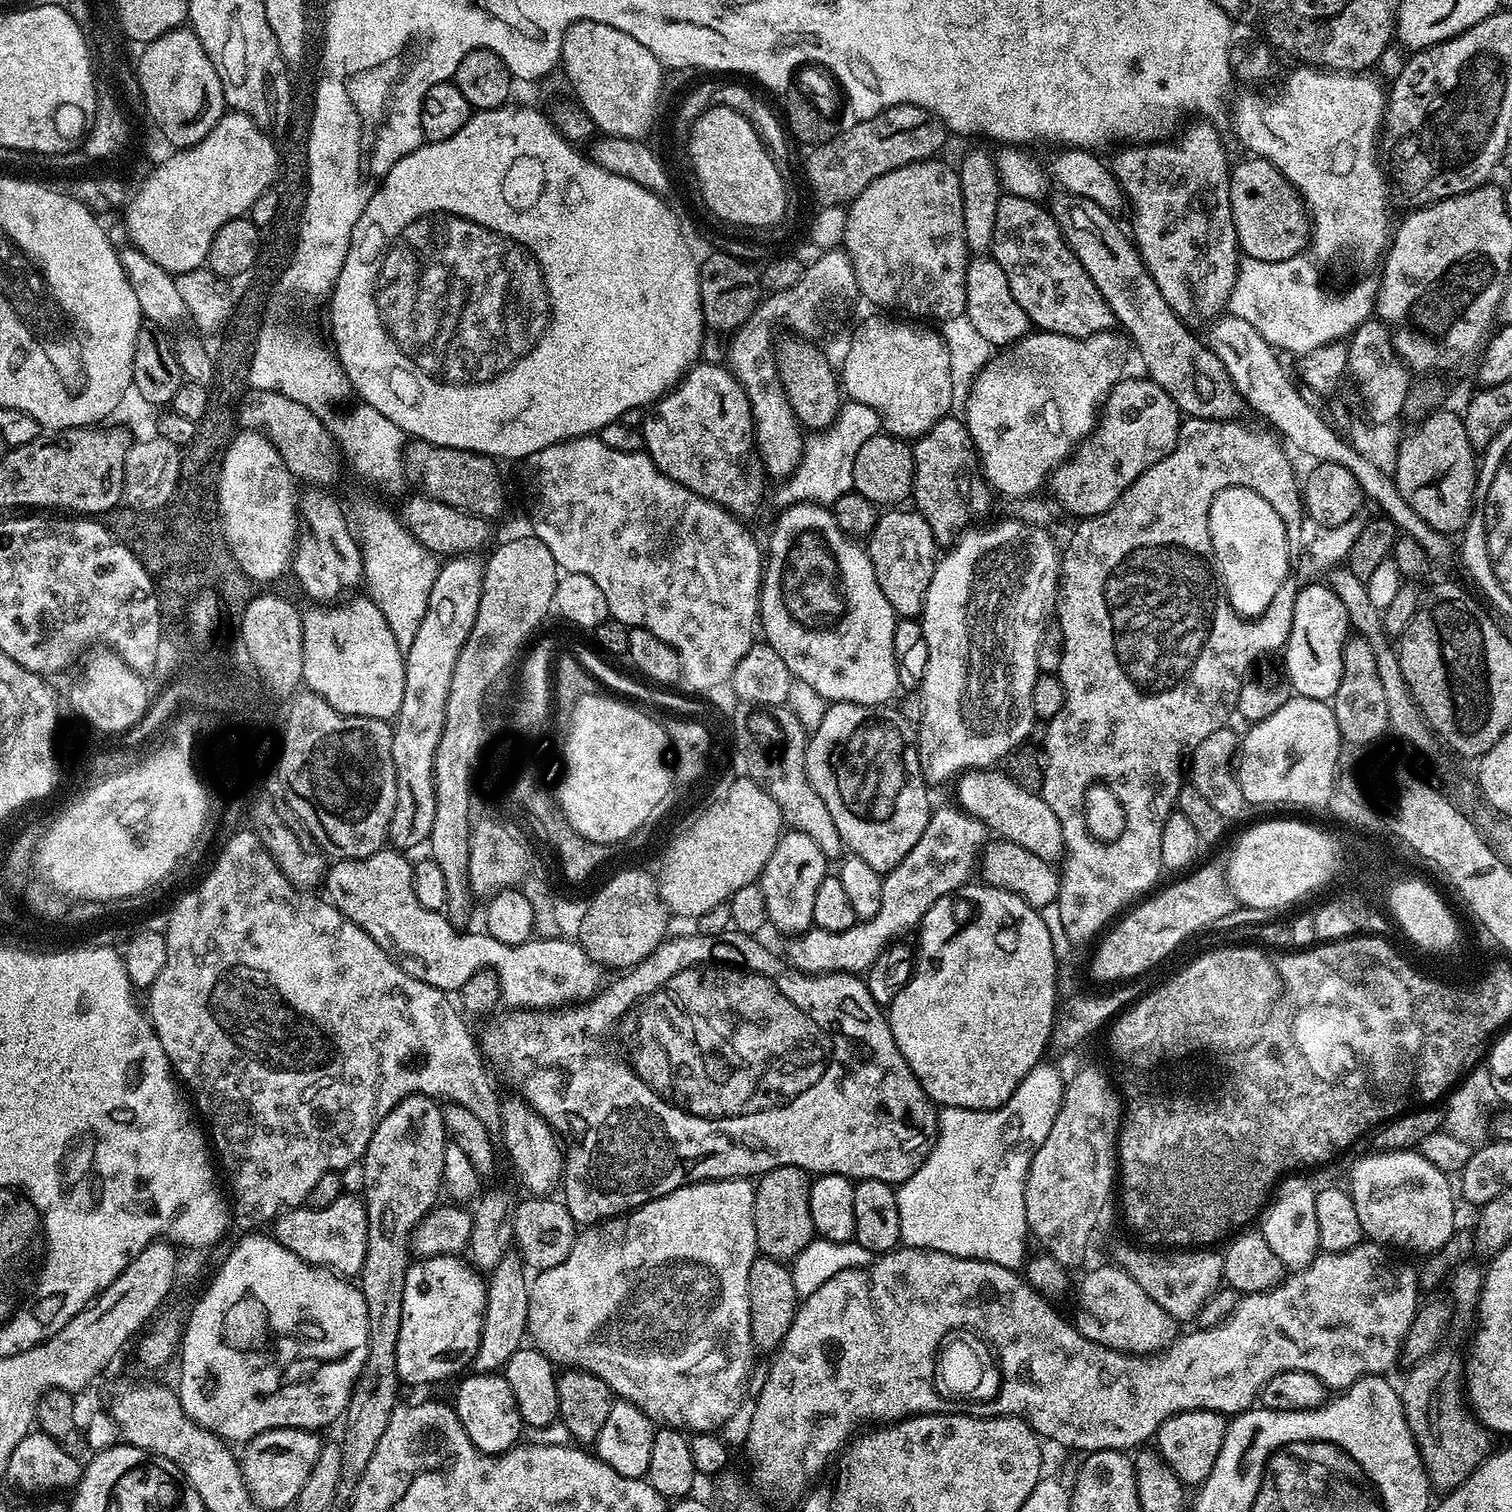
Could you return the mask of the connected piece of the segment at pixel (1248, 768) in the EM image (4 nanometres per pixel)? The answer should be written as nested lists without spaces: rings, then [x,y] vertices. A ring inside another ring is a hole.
[[[1293,695],[1286,706],[1249,728],[1238,749],[1238,779],[1249,805],[1297,804],[1310,810],[1314,804],[1324,804],[1342,741],[1331,703]]]

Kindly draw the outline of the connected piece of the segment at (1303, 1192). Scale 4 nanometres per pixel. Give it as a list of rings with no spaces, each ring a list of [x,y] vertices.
[[[1292,1174],[1279,1181],[1270,1203],[1263,1209],[1258,1220],[1258,1231],[1278,1258],[1282,1258],[1285,1269],[1299,1270],[1307,1268],[1318,1255],[1318,1218],[1314,1211],[1314,1202],[1318,1191],[1306,1177]]]

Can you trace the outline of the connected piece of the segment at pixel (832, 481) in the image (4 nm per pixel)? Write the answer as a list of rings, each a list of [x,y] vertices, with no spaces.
[[[844,402],[840,406],[840,415],[836,417],[832,427],[821,431],[819,434],[812,434],[804,441],[804,457],[800,460],[800,467],[792,473],[791,477],[783,481],[784,489],[780,492],[781,505],[799,504],[823,504],[831,506],[842,494],[853,491],[854,482],[854,458],[858,450],[862,450],[862,442],[866,442],[872,436],[881,431],[880,415],[870,406],[860,405],[853,402]]]

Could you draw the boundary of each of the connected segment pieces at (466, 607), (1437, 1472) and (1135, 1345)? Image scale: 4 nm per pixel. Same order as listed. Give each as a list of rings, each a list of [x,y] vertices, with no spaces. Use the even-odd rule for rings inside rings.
[[[465,554],[445,559],[439,565],[418,634],[414,634],[414,642],[406,645],[405,693],[392,724],[396,805],[388,831],[389,841],[400,850],[423,845],[434,826],[434,754],[438,750],[438,742],[442,742],[454,666],[462,646],[469,643],[470,630],[474,630],[474,618],[478,618],[482,598],[484,564],[476,559],[475,555]]]
[[[1441,1350],[1429,1357],[1423,1363],[1415,1365],[1405,1382],[1404,1388],[1399,1389],[1401,1400],[1404,1402],[1404,1413],[1408,1419],[1410,1430],[1416,1439],[1420,1456],[1424,1459],[1424,1468],[1428,1471],[1428,1479],[1440,1490],[1457,1488],[1482,1461],[1490,1455],[1488,1448],[1489,1433],[1481,1426],[1480,1422],[1466,1409],[1462,1397],[1462,1372],[1458,1367],[1458,1360],[1451,1356],[1447,1350]]]
[[[1111,1263],[1088,1272],[1080,1280],[1080,1308],[1088,1316],[1075,1317],[1076,1329],[1086,1338],[1119,1352],[1147,1354],[1165,1347],[1174,1336],[1171,1316],[1130,1278],[1125,1268]]]

